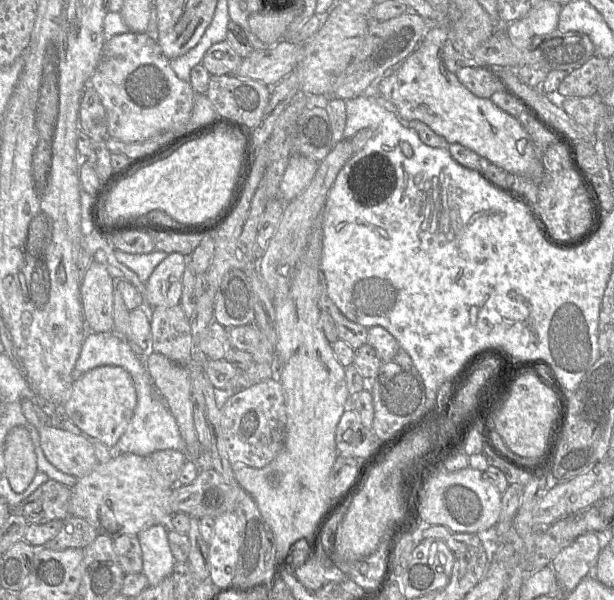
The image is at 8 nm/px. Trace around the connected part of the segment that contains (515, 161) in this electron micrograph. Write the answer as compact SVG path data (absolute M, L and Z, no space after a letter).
M428 23L428 29L418 47L394 74L381 80L378 85L379 93L396 106L402 118L407 121L419 120L425 123L435 133L445 138L449 144L461 144L507 172L528 176L537 181L541 180L543 177L542 154L518 119L497 107L489 98L475 96L444 65L443 46L447 39L447 31L445 26Z

